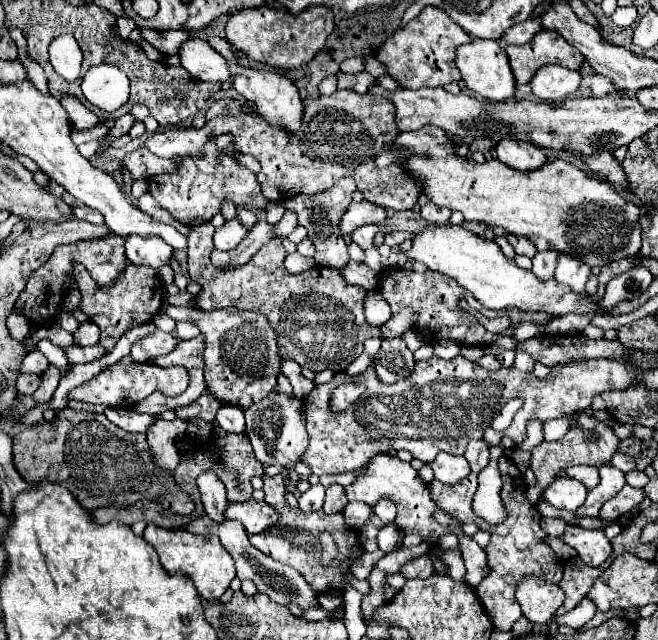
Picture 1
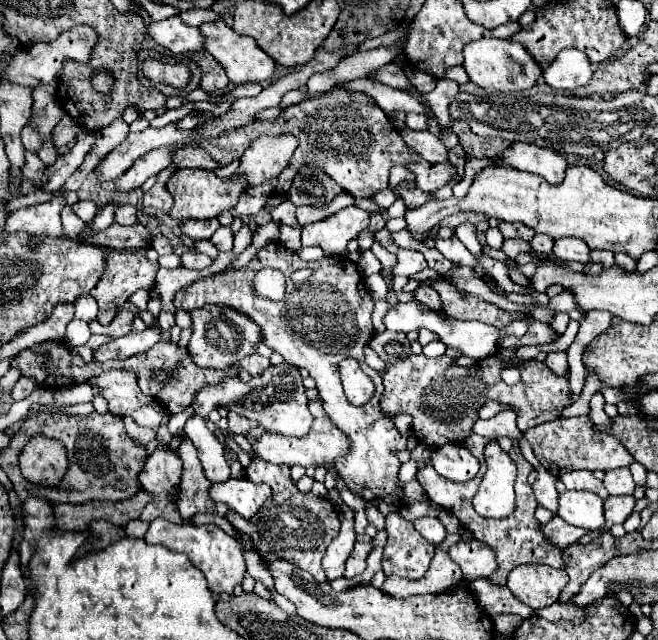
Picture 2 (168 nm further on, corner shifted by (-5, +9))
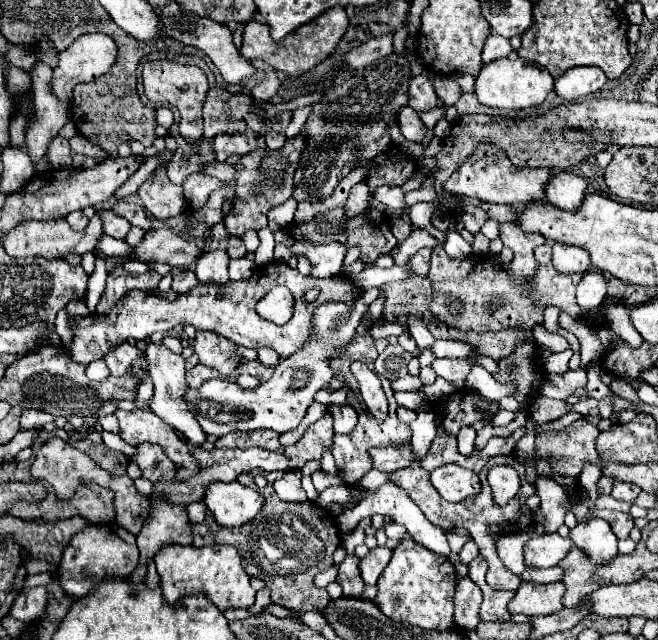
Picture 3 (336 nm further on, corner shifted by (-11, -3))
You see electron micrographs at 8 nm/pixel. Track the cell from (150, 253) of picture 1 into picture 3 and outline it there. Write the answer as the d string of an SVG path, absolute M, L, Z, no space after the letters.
M103 210L101 216L103 216L103 230L105 230L107 236L113 236L117 240L125 240L127 238L127 234L131 230L131 224L125 218L115 216L111 210Z

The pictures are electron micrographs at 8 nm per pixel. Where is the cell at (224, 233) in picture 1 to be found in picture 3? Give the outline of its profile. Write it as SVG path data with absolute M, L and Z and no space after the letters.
M213 248L213 250L203 252L197 260L197 266L195 266L195 274L197 274L199 282L225 284L229 280L229 276L227 276L229 260L231 258L225 248Z

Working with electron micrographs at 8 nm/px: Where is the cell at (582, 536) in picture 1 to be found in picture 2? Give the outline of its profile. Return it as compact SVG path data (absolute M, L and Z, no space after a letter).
M553 516L547 524L539 524L541 534L545 536L545 540L549 540L549 544L557 544L557 548L565 550L567 546L575 544L581 536L587 534L587 530L565 524L565 520L561 520L559 516Z

